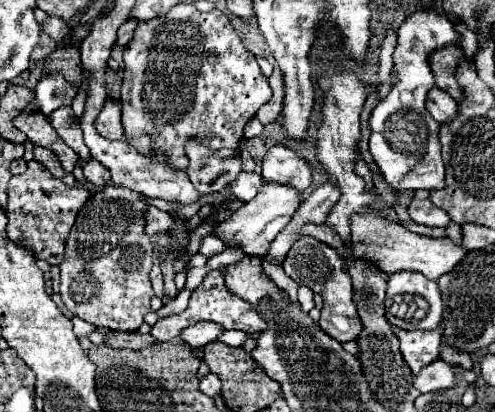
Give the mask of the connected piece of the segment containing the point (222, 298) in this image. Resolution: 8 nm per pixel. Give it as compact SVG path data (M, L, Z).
M212 270L212 272L208 272L208 274L204 276L202 284L192 292L192 296L190 296L190 306L188 306L180 316L168 316L168 318L158 320L158 322L152 326L152 332L150 332L150 334L152 334L156 340L160 340L160 342L168 342L168 340L180 336L180 330L184 330L184 328L188 328L188 326L192 326L192 324L196 324L196 322L200 322L200 320L216 322L216 324L220 324L224 330L242 330L242 332L246 332L248 336L256 336L256 334L260 334L260 330L266 328L266 322L264 322L264 318L260 316L258 308L250 306L248 302L244 302L242 298L238 298L238 296L234 296L234 294L230 294L230 292L226 290L224 272L222 272L222 270Z

